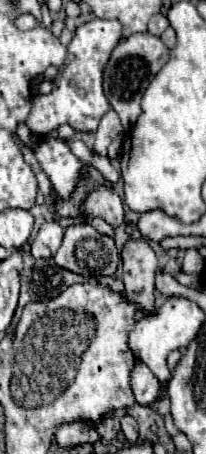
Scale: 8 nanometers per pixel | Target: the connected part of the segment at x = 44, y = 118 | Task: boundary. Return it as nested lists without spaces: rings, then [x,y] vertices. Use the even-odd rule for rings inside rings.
[[[92,19],[76,29],[66,61],[54,79],[52,93],[38,95],[32,101],[26,125],[34,135],[48,135],[64,123],[76,131],[96,131],[100,119],[110,111],[110,103],[102,91],[102,71],[112,49],[122,39],[122,31],[122,23],[116,19]]]

